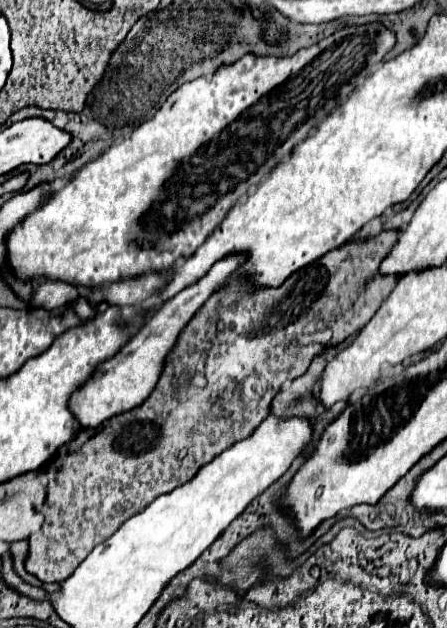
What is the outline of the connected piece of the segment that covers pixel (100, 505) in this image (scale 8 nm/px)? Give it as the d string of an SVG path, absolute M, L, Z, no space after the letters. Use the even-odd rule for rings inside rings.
M381 231L375 239L351 241L299 269L277 289L249 291L243 281L233 281L227 289L215 291L181 331L149 399L137 409L115 415L95 429L79 431L71 443L57 451L55 461L59 461L59 469L63 469L71 481L73 497L67 497L65 505L53 501L53 515L47 515L47 523L43 523L41 531L29 537L25 571L43 583L65 581L71 571L79 567L79 561L83 561L95 545L111 537L127 517L143 511L155 497L171 493L171 489L183 485L183 481L191 481L195 471L211 461L211 457L217 457L221 449L227 449L231 441L247 437L247 433L267 417L273 397L287 379L301 377L325 347L343 343L349 335L361 331L361 327L375 315L387 293L391 293L399 281L399 277L375 277L397 237L399 231ZM327 329L331 333L317 339L317 335ZM247 377L255 377L255 381L261 383L261 389L257 387L261 395L257 395L257 391L253 397L243 395Z

